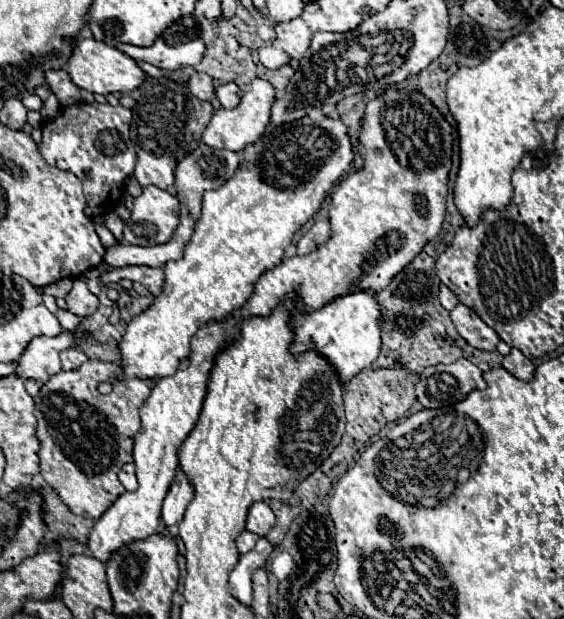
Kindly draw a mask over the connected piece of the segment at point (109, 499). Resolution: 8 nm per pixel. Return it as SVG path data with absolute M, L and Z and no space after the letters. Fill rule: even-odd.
M97 359L87 361L87 363L81 365L77 371L61 371L61 373L53 375L53 377L41 387L39 395L35 397L35 417L37 417L35 435L37 435L39 445L41 445L39 451L37 451L39 461L41 461L41 475L45 477L45 481L49 483L51 489L53 489L53 485L61 485L57 493L59 493L61 501L63 501L75 515L81 515L81 517L87 517L87 519L99 519L99 517L107 511L107 507L109 507L119 495L125 493L125 487L123 487L123 485L119 483L119 479L117 479L117 473L121 471L121 467L123 467L125 463L131 463L131 461L133 461L133 437L135 437L135 433L137 433L139 427L141 427L139 409L141 409L141 405L145 403L145 399L149 397L149 393L151 393L151 383L149 383L147 379L125 379L121 365L111 363L111 361L97 361ZM99 383L111 383L111 385L113 385L113 391L107 393L107 395L99 393L99 391L97 391L97 385L99 385Z

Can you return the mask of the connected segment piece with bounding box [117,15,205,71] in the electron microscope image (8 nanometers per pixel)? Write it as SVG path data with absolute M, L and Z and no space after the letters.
M191 15L167 27L151 47L135 47L135 45L117 45L117 47L135 61L149 61L163 71L195 67L201 63L201 57L205 53L201 29L195 25L195 19Z

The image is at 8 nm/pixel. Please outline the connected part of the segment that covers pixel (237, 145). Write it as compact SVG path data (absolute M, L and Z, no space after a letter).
M253 79L251 87L243 95L241 103L237 109L219 109L213 113L205 133L203 133L203 143L209 147L217 149L229 149L229 151L241 151L247 145L255 143L267 129L269 125L269 115L271 115L271 105L275 101L275 87L265 81L265 79Z

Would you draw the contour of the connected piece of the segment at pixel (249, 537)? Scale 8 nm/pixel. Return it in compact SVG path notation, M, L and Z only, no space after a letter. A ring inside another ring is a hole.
M243 531L243 533L237 537L237 541L235 541L237 551L239 551L239 553L247 553L247 551L251 551L251 549L255 547L257 539L259 539L259 537L257 537L255 533L251 533L251 531Z

